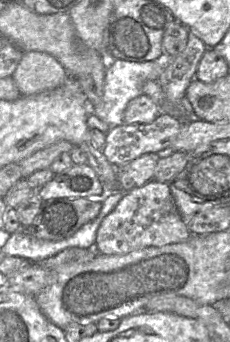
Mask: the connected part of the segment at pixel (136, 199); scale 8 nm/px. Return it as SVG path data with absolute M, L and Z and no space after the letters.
M152 180L124 193L116 207L101 222L95 248L101 254L125 255L148 247L180 243L191 235L176 207L169 183Z

